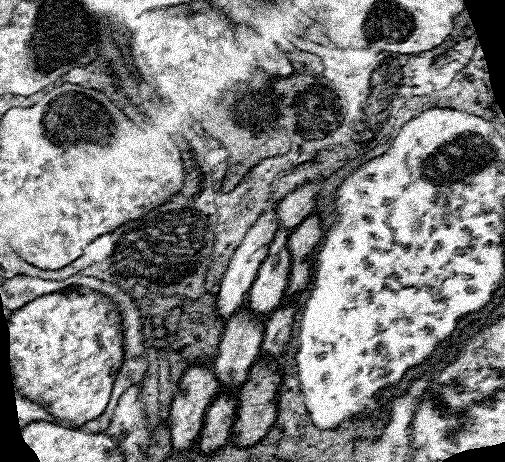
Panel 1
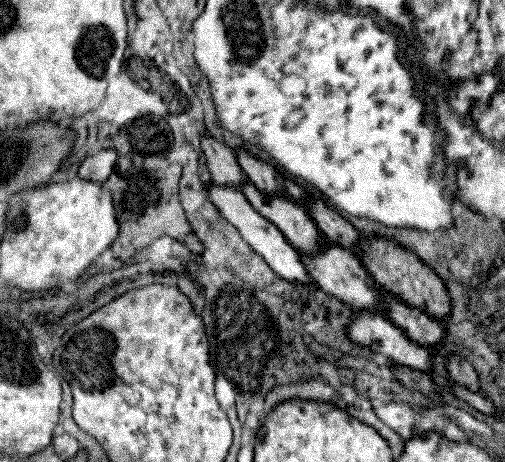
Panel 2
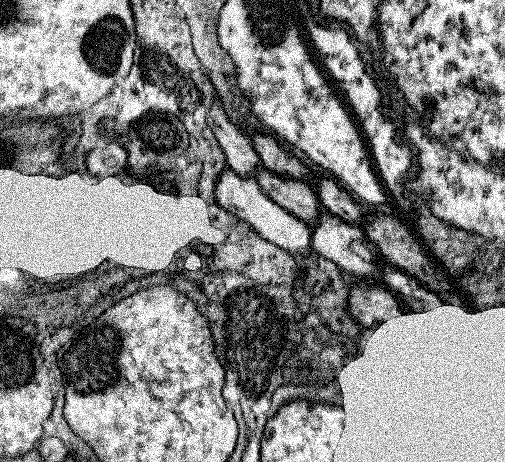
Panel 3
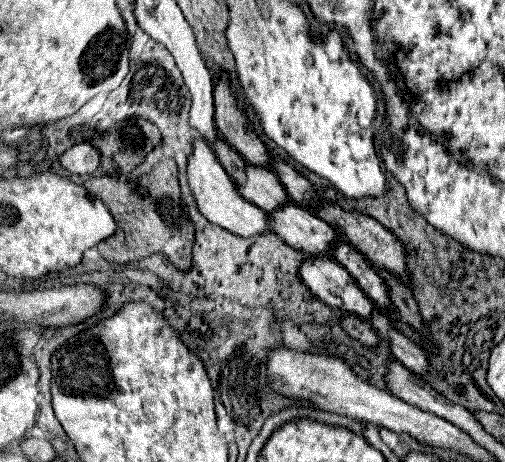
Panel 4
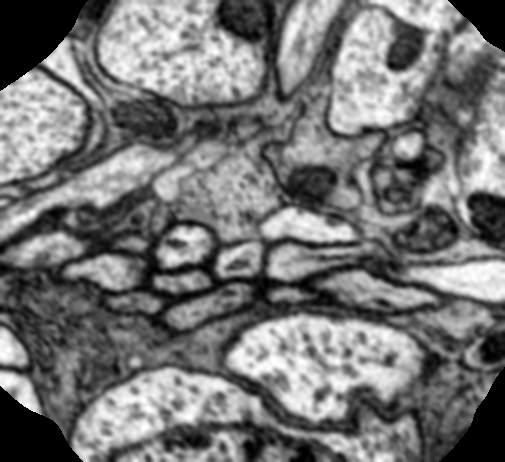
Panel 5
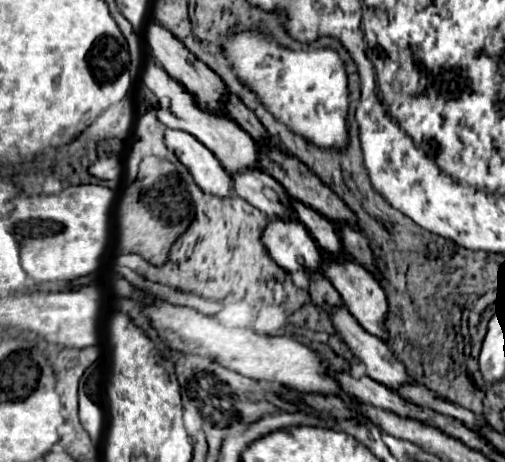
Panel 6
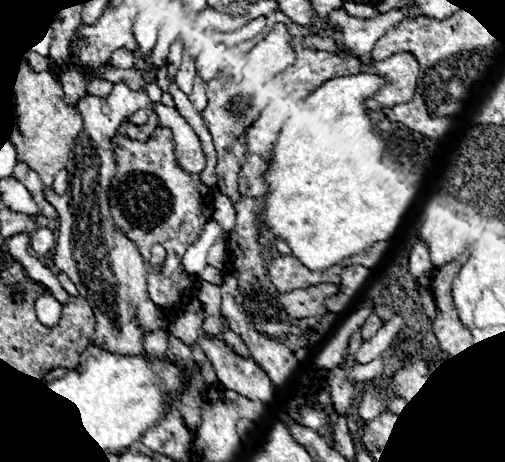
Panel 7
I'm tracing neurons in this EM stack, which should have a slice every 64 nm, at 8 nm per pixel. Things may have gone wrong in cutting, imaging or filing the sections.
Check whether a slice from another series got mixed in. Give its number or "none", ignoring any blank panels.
7

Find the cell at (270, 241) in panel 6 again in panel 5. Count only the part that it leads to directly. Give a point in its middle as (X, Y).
(182, 245)

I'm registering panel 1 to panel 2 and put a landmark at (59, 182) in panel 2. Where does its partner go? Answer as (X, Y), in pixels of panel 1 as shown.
(237, 33)

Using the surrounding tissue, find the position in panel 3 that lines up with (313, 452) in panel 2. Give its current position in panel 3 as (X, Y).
(316, 448)

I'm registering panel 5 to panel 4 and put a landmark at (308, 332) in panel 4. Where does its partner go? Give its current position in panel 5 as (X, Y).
(143, 202)

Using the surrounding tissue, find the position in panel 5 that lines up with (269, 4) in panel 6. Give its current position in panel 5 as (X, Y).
(401, 395)

